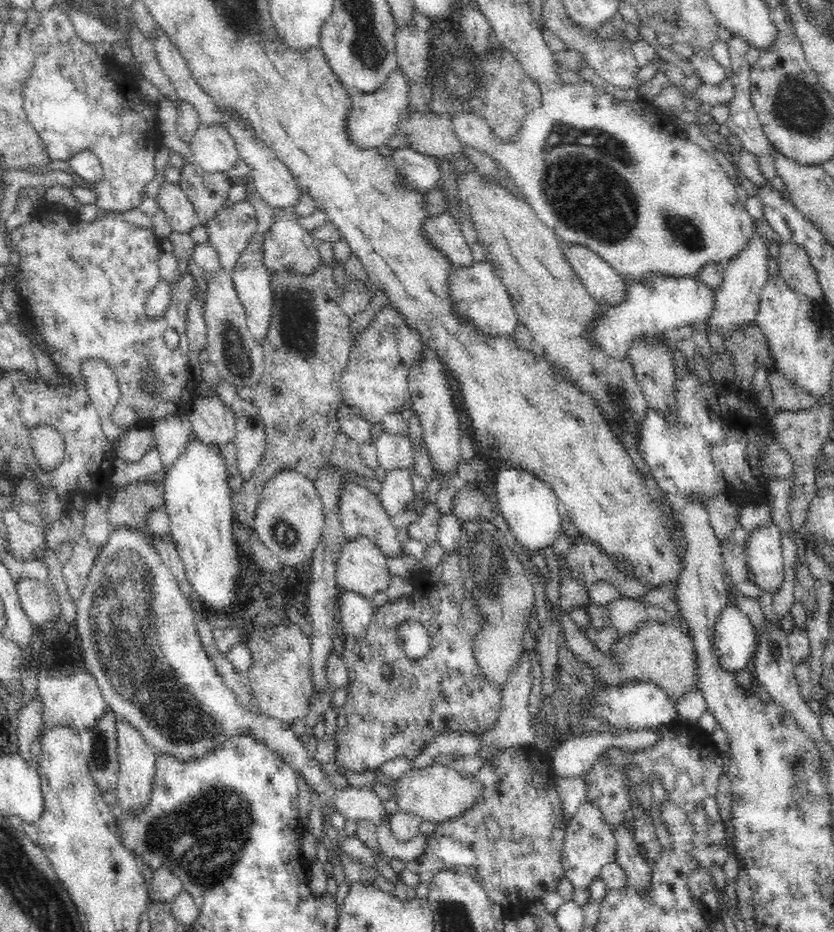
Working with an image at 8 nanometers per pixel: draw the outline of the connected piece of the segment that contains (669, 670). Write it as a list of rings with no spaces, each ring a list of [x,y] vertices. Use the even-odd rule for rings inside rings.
[[[646,621],[646,624],[629,635],[616,637],[617,643],[612,661],[619,664],[623,678],[627,681],[653,682],[675,702],[694,691],[694,674],[696,674],[696,653],[693,636],[682,631],[675,622],[657,623]]]

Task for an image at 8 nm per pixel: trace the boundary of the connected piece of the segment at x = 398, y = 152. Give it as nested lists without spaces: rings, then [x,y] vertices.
[[[408,146],[393,150],[391,156],[401,176],[405,177],[405,184],[420,192],[436,188],[438,180],[442,180],[442,160],[437,160],[437,156],[422,154]]]

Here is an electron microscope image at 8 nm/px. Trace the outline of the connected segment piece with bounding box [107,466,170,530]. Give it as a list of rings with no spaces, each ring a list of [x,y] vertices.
[[[164,466],[164,484],[150,484],[150,482],[136,482],[120,489],[115,493],[107,512],[108,524],[118,529],[119,526],[133,526],[144,528],[150,512],[162,508],[166,501],[166,476],[170,466]]]

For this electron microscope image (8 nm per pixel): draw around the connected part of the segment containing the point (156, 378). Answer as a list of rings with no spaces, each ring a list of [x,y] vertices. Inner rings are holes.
[[[48,208],[42,210],[38,218],[17,226],[8,236],[20,257],[15,275],[19,294],[28,302],[30,320],[47,344],[51,361],[62,364],[58,368],[64,378],[85,380],[81,364],[88,359],[104,361],[118,381],[120,396],[110,418],[121,430],[131,428],[141,418],[155,422],[165,416],[188,412],[198,395],[197,379],[188,364],[188,305],[191,300],[200,298],[202,292],[196,290],[196,278],[187,272],[177,283],[171,284],[172,302],[166,314],[156,320],[144,315],[146,301],[161,281],[161,239],[153,229],[132,225],[114,211],[100,212],[93,222],[85,220],[70,224],[66,214]],[[166,330],[178,333],[179,343],[174,349],[168,348],[164,341]]]

